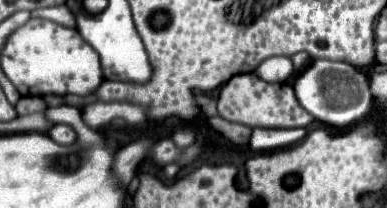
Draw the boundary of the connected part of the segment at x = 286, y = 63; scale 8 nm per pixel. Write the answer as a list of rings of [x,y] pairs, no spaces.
[[[267,58],[255,72],[267,82],[287,82],[293,76],[295,68],[291,58]]]

